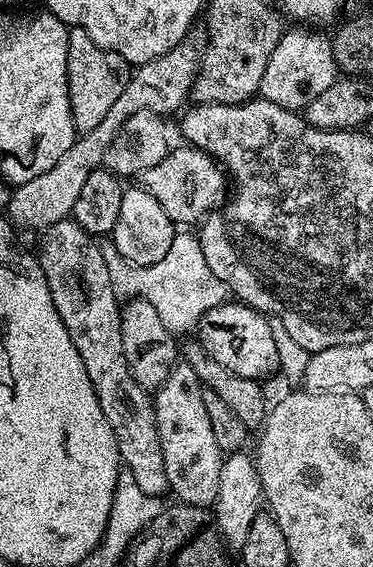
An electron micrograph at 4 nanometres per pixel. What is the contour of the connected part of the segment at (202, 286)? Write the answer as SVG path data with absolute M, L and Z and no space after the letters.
M177 232L165 259L157 264L140 268L134 268L122 259L112 244L102 245L101 251L118 295L145 298L151 304L151 308L159 312L163 324L167 324L167 328L171 331L196 331L201 317L211 308L220 306L226 301L227 291L223 280L219 280L211 272L211 268L207 268L201 239L196 233Z

